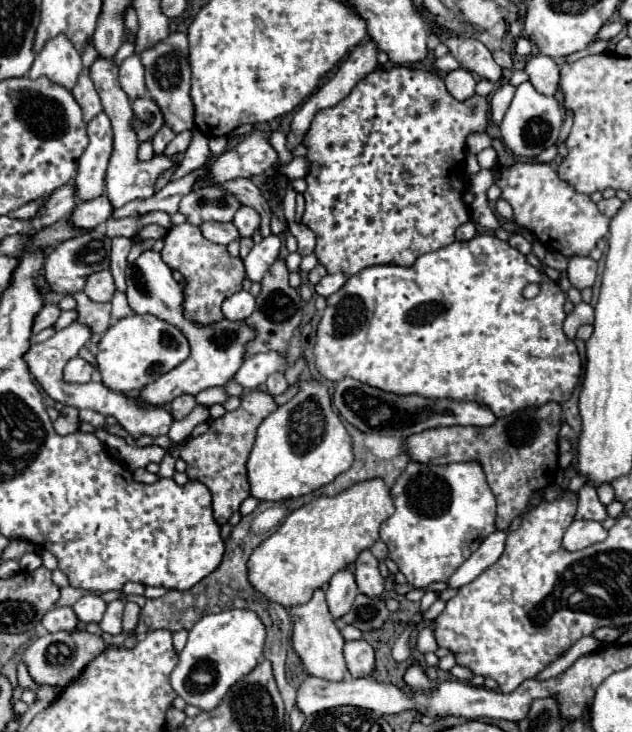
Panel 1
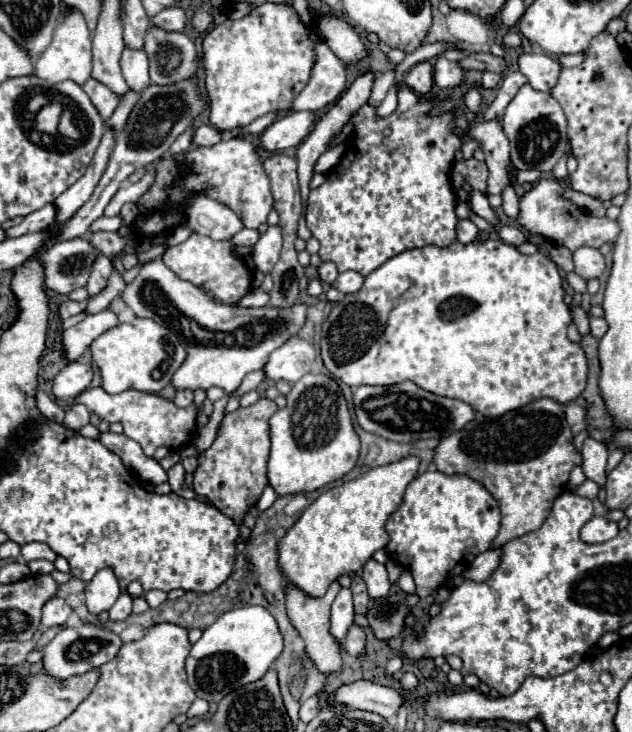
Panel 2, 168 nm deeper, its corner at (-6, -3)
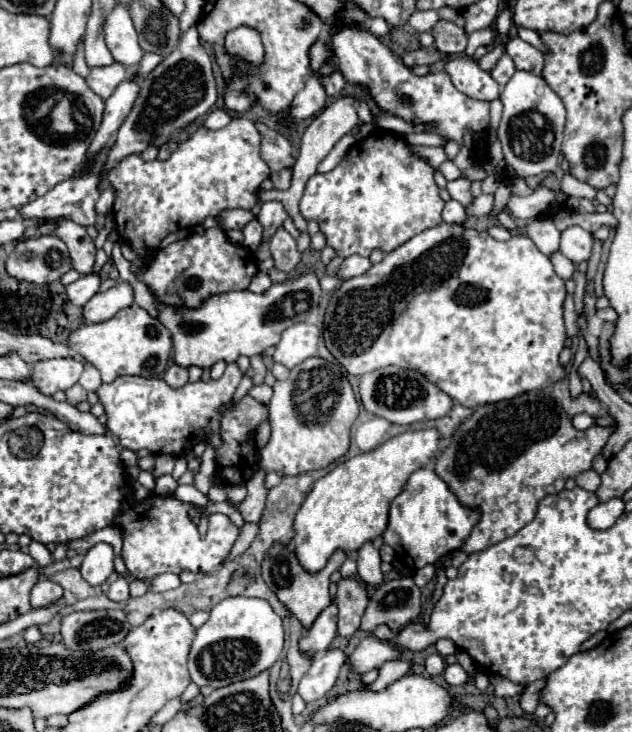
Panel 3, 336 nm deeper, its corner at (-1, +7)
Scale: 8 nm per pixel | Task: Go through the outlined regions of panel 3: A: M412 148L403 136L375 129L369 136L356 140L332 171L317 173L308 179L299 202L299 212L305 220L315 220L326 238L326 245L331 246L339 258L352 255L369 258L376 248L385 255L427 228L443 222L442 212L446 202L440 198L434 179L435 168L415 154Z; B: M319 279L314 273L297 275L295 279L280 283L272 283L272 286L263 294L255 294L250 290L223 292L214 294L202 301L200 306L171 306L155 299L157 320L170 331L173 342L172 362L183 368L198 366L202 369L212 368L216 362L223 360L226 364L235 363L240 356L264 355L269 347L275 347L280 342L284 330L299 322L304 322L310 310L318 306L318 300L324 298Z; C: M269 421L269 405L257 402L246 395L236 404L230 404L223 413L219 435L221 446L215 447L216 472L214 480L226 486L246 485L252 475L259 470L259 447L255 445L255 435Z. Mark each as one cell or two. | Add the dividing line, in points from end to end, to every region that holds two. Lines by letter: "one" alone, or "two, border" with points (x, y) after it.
A: one
B: one
C: one

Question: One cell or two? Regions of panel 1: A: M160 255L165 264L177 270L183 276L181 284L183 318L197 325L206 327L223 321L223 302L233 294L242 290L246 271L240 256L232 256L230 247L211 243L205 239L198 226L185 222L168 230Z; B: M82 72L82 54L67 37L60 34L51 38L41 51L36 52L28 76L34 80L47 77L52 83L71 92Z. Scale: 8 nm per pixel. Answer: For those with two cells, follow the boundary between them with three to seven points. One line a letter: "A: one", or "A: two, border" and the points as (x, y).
A: one
B: one

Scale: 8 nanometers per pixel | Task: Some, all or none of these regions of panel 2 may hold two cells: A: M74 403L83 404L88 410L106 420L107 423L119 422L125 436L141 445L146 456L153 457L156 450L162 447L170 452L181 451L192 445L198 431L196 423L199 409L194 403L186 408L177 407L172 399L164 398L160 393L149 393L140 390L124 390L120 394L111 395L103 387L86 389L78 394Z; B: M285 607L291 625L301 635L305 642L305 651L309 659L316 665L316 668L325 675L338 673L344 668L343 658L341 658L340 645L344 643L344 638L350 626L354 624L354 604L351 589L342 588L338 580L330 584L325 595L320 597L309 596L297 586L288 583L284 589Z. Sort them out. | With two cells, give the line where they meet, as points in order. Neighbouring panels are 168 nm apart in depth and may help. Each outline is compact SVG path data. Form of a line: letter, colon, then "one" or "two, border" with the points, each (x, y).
A: one
B: two, border (341, 586), (330, 606), (328, 627), (329, 634), (340, 644)

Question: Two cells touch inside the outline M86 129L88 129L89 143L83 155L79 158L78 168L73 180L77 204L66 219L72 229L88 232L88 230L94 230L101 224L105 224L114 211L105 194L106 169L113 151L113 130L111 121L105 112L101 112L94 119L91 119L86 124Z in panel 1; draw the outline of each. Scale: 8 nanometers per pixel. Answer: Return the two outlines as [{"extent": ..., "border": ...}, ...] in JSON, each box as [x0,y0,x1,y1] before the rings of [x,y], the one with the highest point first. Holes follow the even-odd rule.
[{"extent":[73,112,113,202],"border":[[[105,112],[86,124],[89,143],[79,158],[73,184],[77,202],[92,201],[106,192],[106,169],[113,151],[113,130]]]},{"extent":[66,194,114,230],"border":[[[106,194],[92,201],[77,202],[71,214],[66,217],[69,226],[76,230],[94,230],[105,224],[114,209]]]}]

